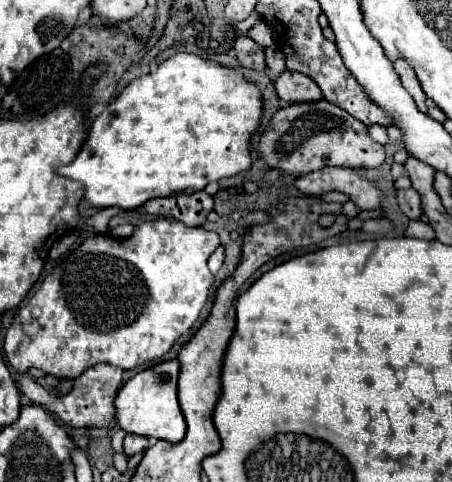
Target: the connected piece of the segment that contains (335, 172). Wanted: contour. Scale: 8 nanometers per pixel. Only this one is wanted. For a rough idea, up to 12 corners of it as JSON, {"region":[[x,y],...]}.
{"region":[[326,166],[296,178],[306,196],[338,190],[362,210],[374,210],[382,192],[350,168]]}

